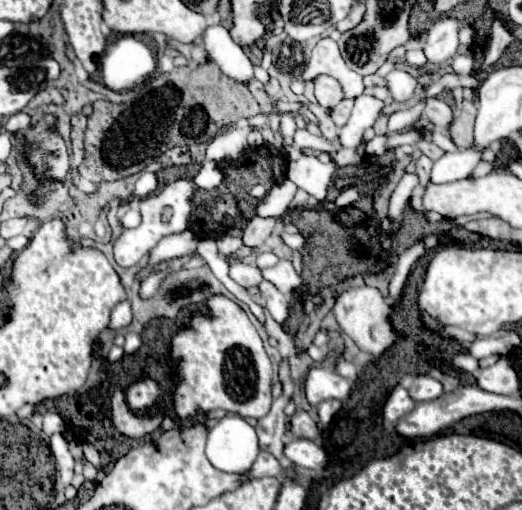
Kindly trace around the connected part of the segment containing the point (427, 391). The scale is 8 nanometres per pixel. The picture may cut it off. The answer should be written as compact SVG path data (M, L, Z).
M418 375L410 379L408 391L410 391L410 397L418 403L418 401L438 399L444 393L444 385L430 375Z

